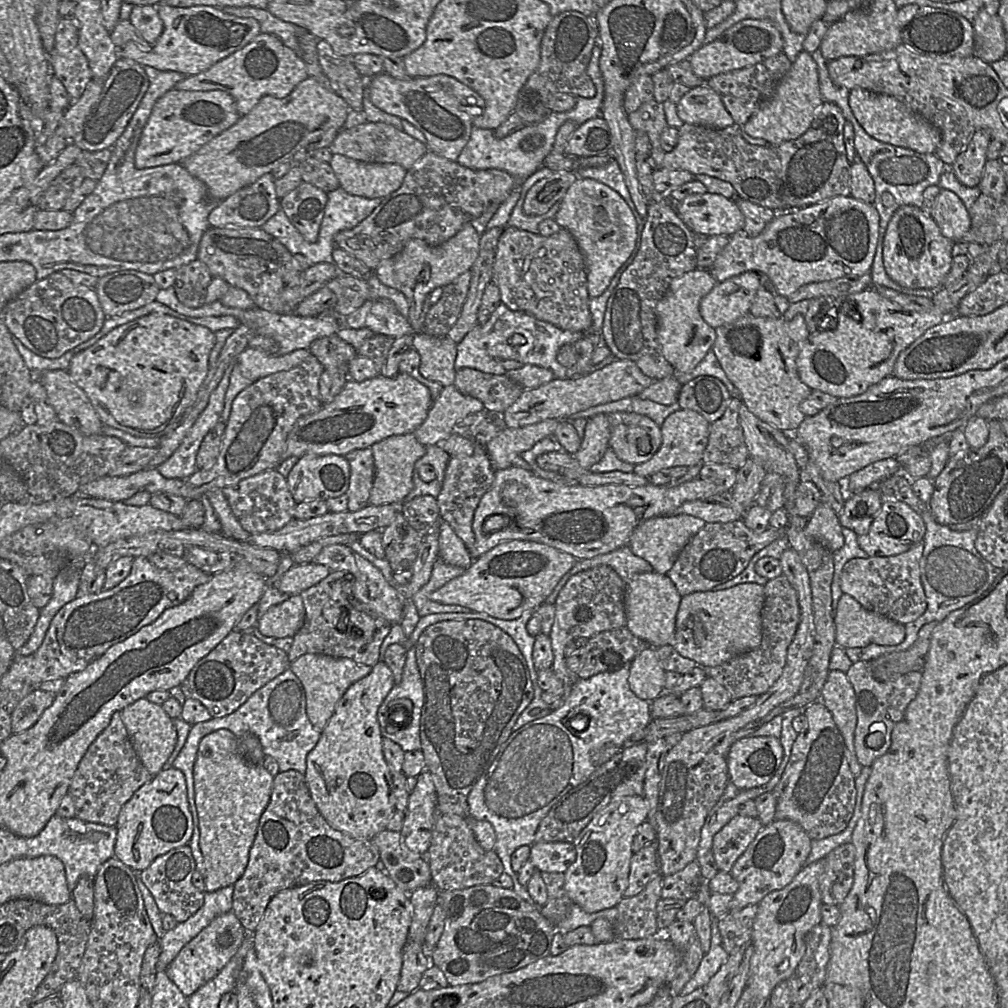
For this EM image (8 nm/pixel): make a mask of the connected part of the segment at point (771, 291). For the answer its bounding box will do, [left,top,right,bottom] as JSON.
[749,275,790,318]

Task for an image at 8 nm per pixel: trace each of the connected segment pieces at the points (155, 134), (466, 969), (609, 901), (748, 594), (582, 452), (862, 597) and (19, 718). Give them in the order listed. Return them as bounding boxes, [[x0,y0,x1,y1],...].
[[135,88,241,169],[429,884,557,986],[564,796,648,913],[672,583,764,667],[574,414,610,469],[840,540,927,625],[11,687,55,733]]

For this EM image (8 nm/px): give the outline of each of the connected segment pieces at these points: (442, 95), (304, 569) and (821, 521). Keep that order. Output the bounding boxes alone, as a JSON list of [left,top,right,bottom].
[[366,72,485,161],[273,562,331,595],[805,503,844,553]]

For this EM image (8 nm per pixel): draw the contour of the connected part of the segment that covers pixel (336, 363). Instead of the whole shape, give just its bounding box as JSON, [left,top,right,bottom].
[310,335,357,370]

